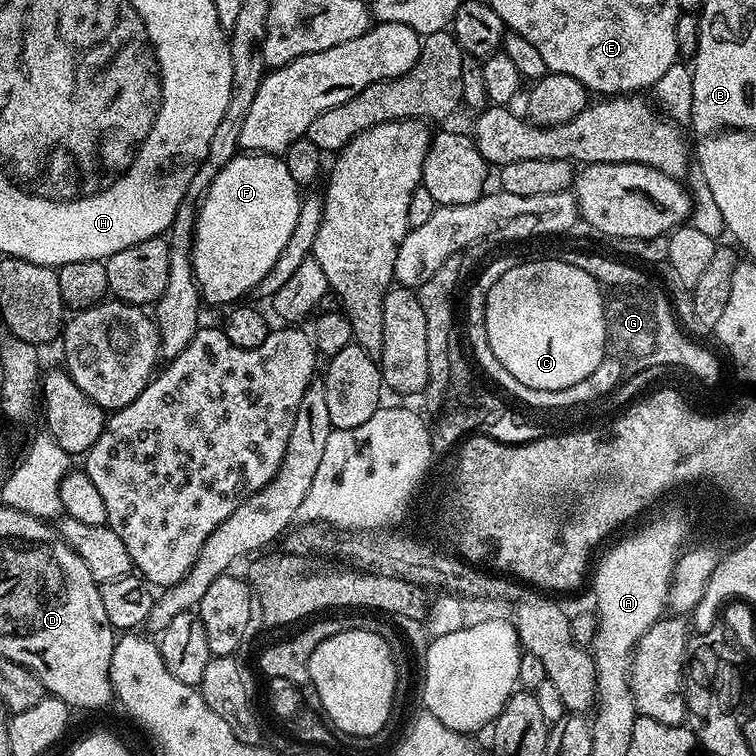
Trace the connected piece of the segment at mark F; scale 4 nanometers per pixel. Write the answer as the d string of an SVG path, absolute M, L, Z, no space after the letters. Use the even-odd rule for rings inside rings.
M267 152L238 154L222 166L199 201L196 226L192 229L192 269L200 287L200 299L205 305L232 306L243 301L247 292L255 293L262 278L266 278L274 262L278 262L278 254L282 254L286 242L290 242L290 234L294 234L301 199L301 189L294 182L287 159L279 155Z

